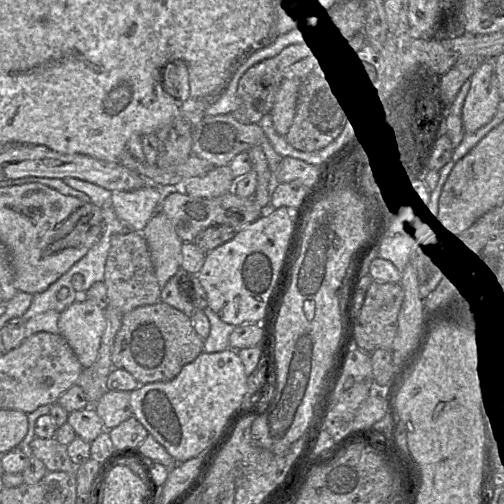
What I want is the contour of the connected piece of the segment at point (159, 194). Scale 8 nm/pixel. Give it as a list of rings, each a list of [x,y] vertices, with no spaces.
[[[154,184],[134,191],[112,191],[112,207],[119,220],[142,234],[149,219],[157,212],[166,191]]]

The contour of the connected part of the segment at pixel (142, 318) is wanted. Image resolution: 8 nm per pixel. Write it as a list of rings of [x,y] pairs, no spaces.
[[[159,301],[123,314],[114,341],[112,364],[114,368],[128,371],[140,385],[167,382],[204,352],[203,346],[204,340],[196,333],[191,317]]]

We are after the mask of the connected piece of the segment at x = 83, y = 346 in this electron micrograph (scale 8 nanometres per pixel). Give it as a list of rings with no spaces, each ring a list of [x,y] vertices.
[[[91,301],[72,303],[59,314],[58,329],[84,369],[98,358],[106,327],[104,310]]]

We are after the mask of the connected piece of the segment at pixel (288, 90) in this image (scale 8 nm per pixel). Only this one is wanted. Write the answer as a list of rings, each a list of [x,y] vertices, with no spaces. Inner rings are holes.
[[[286,78],[281,83],[270,115],[276,132],[285,136],[292,125],[298,93],[301,85],[299,78]]]

